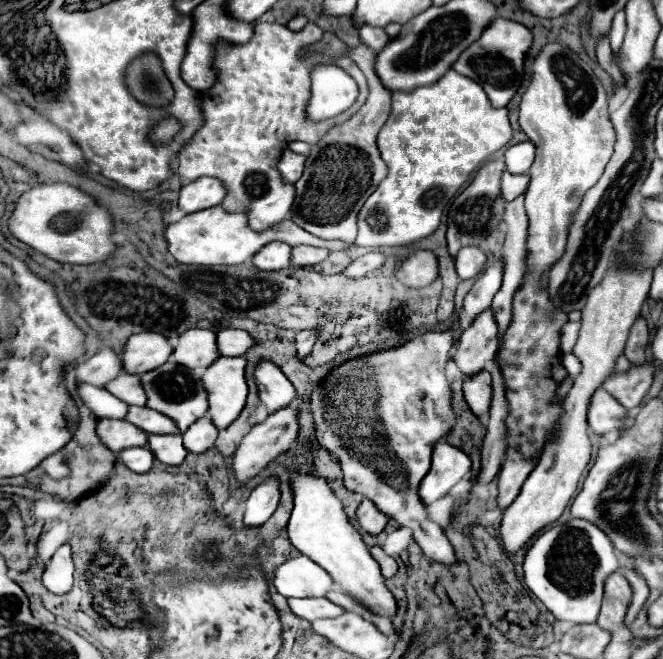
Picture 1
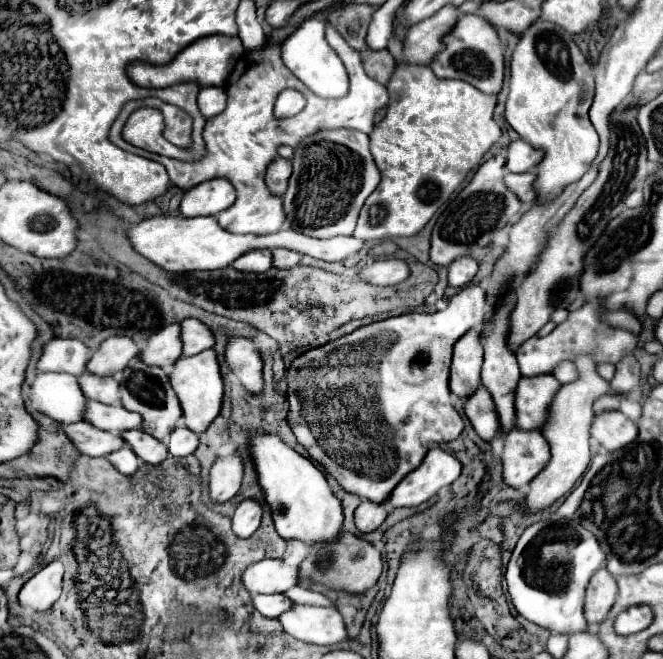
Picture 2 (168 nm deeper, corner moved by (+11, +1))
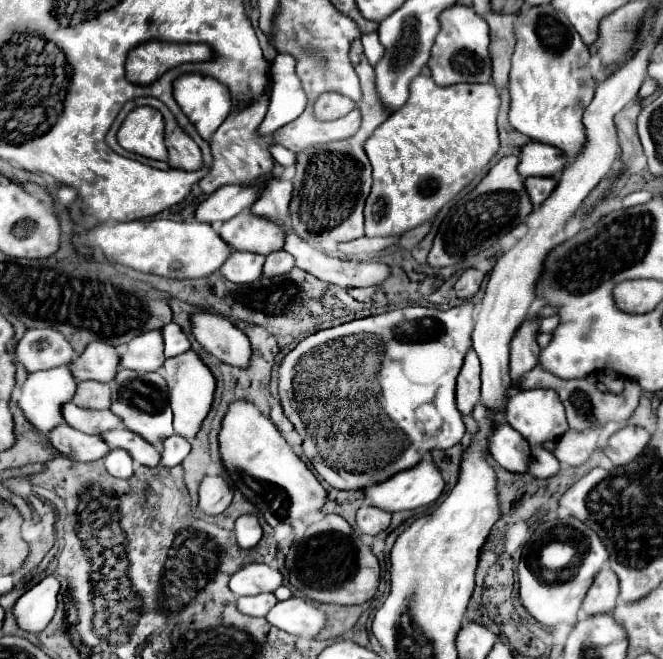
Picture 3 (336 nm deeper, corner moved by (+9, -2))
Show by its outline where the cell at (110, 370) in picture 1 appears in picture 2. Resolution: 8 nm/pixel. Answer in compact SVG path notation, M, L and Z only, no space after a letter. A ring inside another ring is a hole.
M53 338L45 348L37 364L41 372L67 372L81 376L87 372L87 362L93 352L77 338Z

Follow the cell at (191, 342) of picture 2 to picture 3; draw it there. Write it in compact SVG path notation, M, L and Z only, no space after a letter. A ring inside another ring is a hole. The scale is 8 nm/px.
M169 323L161 329L161 333L163 333L163 341L165 341L165 357L175 357L175 355L191 349L189 339L185 337L185 333L181 331L179 325Z

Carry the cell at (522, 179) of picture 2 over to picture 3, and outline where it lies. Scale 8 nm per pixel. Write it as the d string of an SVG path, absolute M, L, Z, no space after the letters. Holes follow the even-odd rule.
M527 177L525 183L527 183L527 193L531 195L531 201L533 201L533 207L535 207L535 209L537 209L537 207L553 193L553 189L557 187L557 179L553 179L553 177Z

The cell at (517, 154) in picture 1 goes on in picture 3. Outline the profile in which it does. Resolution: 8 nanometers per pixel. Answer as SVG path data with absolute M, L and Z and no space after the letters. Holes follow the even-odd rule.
M527 143L521 149L521 163L519 173L523 177L553 177L555 173L561 173L567 165L567 157L563 151L559 151L553 145L545 143Z

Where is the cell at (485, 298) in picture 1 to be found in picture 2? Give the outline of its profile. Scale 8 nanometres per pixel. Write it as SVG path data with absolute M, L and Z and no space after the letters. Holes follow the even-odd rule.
M467 284L463 290L459 290L447 304L445 310L427 314L427 312L411 312L411 314L403 314L403 316L395 316L383 322L375 322L369 324L365 328L359 328L339 340L333 340L321 348L313 348L309 352L305 352L303 356L295 358L291 368L287 370L287 400L289 400L289 426L293 430L293 434L297 436L297 442L311 454L313 460L317 460L339 484L345 492L357 494L365 500L371 500L375 504L385 504L391 496L391 490L409 474L413 472L425 458L427 450L431 448L431 442L451 442L455 440L461 430L463 430L463 420L457 414L457 410L451 406L449 402L449 364L451 364L451 352L453 352L453 344L471 328L481 330L483 326L483 318L487 312L487 292L481 284Z

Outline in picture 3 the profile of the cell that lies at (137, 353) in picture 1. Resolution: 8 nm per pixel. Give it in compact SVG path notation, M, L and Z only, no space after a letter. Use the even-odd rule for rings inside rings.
M93 341L85 347L85 351L69 365L75 381L111 381L119 367L119 355L115 347Z

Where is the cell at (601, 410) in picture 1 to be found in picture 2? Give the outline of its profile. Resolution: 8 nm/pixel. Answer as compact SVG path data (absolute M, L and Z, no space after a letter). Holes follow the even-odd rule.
M605 410L595 416L591 424L591 436L609 452L613 452L615 448L623 448L637 438L637 424L619 410Z

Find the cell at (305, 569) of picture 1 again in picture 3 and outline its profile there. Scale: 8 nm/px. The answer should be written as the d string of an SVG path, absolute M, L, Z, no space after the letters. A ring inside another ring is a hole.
M249 563L235 571L229 579L229 589L235 597L259 595L265 591L275 591L283 583L283 575L265 563Z

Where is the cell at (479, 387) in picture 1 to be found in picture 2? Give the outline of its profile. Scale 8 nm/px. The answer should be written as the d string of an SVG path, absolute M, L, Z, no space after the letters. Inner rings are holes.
M479 386L477 392L467 398L465 414L483 440L491 442L497 438L497 412L493 412L493 400L485 386Z

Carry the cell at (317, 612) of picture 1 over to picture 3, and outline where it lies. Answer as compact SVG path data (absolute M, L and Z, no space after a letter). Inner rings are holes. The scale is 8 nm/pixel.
M263 593L263 595L253 595L253 597L239 597L237 599L237 609L245 615L251 617L265 617L267 611L275 605L275 595L273 593Z

